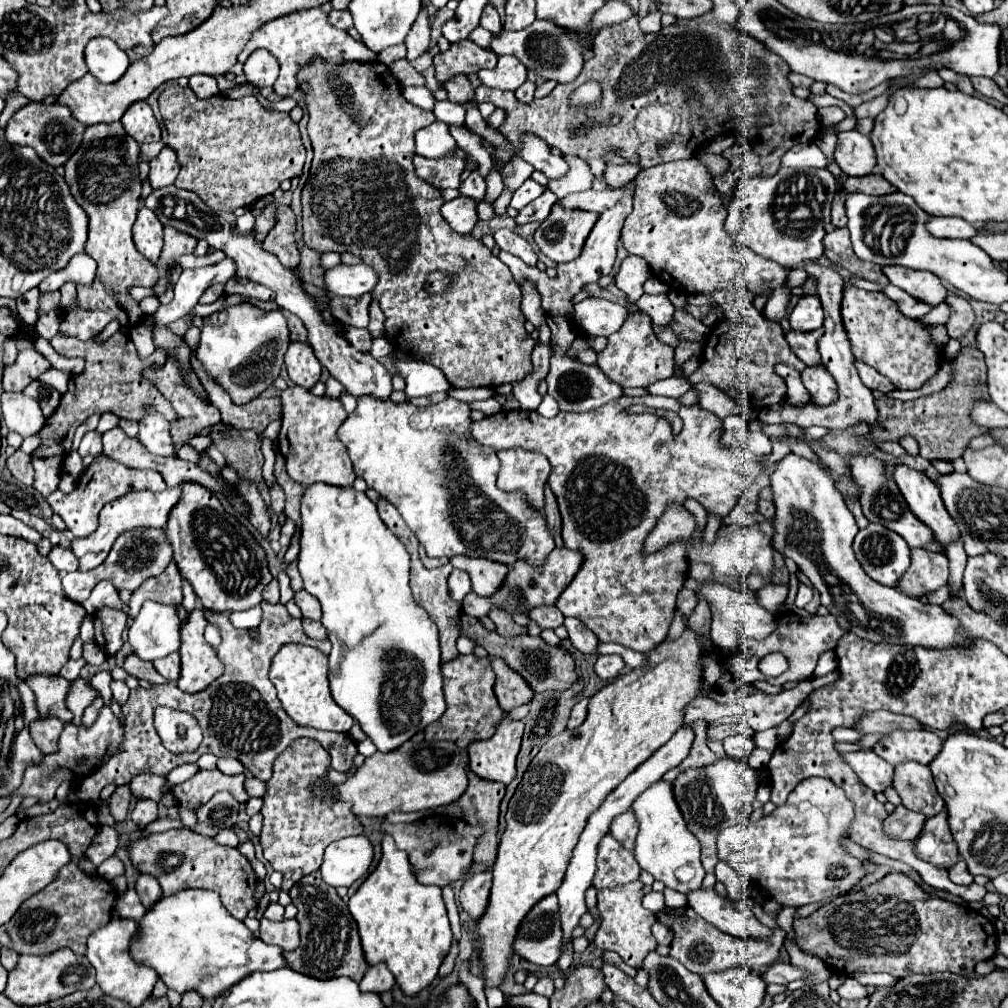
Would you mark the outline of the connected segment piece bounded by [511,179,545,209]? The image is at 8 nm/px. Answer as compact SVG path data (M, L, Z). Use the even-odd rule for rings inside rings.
M527 179L515 193L513 193L513 199L511 199L511 207L515 209L523 209L527 203L531 203L535 197L539 197L543 193L543 185L539 185L537 181L533 179Z

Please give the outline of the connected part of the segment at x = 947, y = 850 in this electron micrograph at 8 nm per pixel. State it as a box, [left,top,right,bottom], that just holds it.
[913,811,959,867]

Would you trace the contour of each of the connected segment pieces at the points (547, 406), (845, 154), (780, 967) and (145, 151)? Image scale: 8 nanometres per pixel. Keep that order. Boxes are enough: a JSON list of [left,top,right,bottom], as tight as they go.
[[537,395,559,418],[835,131,875,177],[759,963,805,985],[141,141,165,159]]

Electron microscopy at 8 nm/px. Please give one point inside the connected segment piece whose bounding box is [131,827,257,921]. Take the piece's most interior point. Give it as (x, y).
(180, 858)

